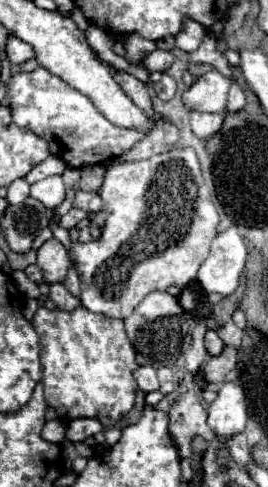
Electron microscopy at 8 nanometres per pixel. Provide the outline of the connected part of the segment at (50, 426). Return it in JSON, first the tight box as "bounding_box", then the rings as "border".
{"bounding_box":[42,420,66,444],"border":[[[52,420],[52,422],[46,422],[44,430],[42,430],[42,438],[48,440],[48,442],[54,442],[54,444],[60,444],[66,436],[66,426],[62,420]]]}

